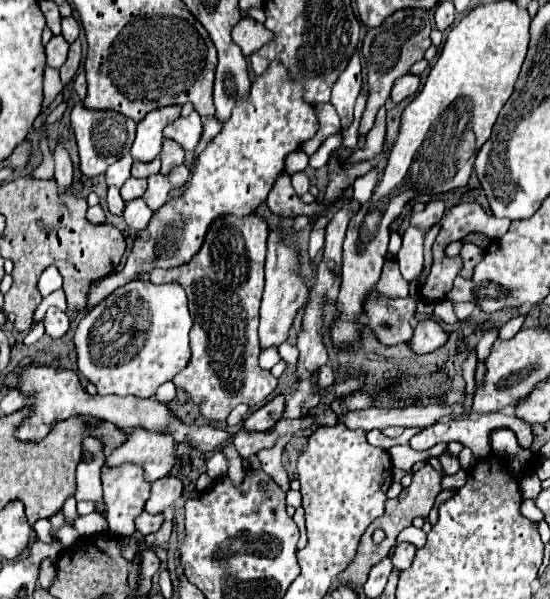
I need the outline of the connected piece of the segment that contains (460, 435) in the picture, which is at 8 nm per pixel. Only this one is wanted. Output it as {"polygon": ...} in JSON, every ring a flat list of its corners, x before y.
{"polygon":[[491,412,489,414,481,414,479,420,477,418,461,418,453,420,453,418,445,418,445,420,439,420,427,428,423,428,419,434,415,434,411,440,409,440,409,446,413,450,429,450,433,444,439,444,439,442,461,442,463,446,467,446,478,460,487,458,487,452,489,452,489,446,487,446,487,434,493,429,508,428,515,432,519,444,523,448,530,448,533,441,533,435,531,425,523,422,523,420,517,418,514,414,503,412]]}

